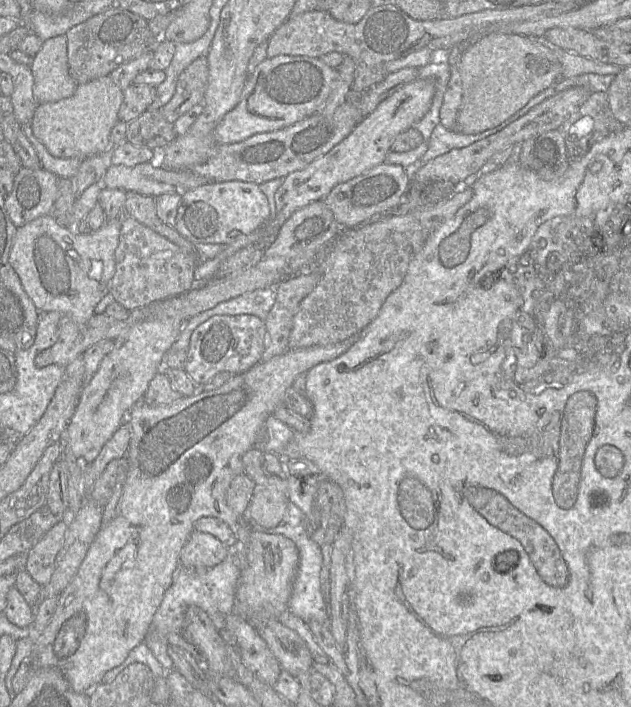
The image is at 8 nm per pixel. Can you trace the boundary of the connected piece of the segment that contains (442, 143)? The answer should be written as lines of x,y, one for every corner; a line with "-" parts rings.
438,124
435,126
431,134
426,153
421,159
417,160
417,162
425,165
430,160
440,155
443,155
453,149
467,147
478,140
500,131
501,129
502,124
496,128
489,129
478,134
468,135
447,129
442,124

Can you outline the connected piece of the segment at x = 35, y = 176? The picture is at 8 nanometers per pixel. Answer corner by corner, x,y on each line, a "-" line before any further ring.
22,166
14,175
12,191
5,196
5,208
18,228
51,214
58,195
59,177
54,173

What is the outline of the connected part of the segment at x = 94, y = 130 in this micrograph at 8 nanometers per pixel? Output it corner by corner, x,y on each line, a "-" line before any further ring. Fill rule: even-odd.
110,75
78,84
71,97
37,105
31,122
33,134
57,158
84,160
104,152
112,146
110,134
119,121
118,113
123,96
123,91

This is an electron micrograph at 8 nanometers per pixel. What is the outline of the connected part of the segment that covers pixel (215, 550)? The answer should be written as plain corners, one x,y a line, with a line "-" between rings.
193,531
180,552
179,563
184,567
214,567
228,555
229,548
215,536

